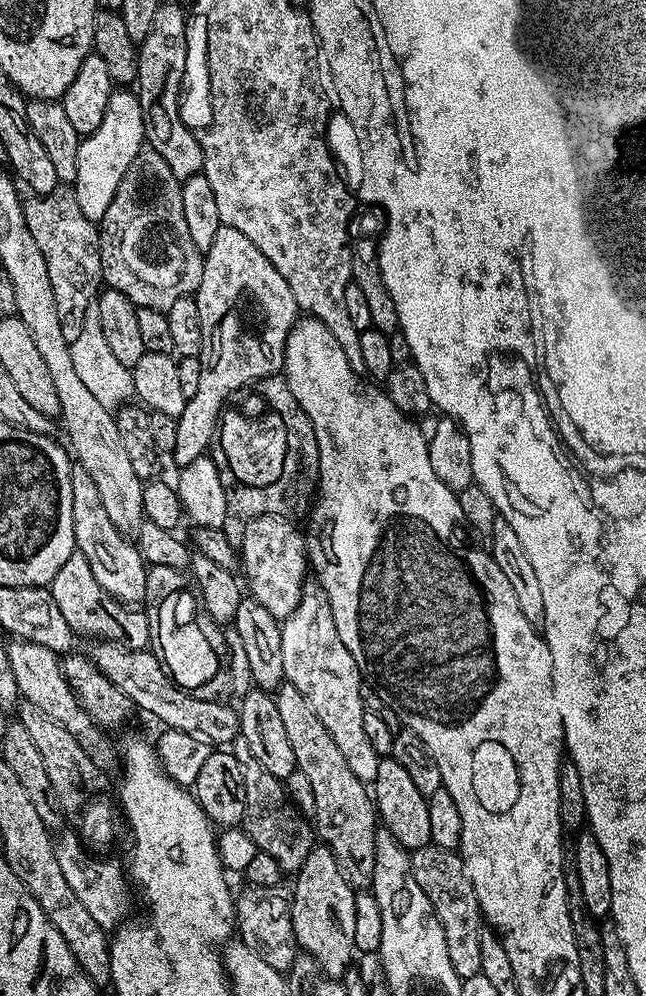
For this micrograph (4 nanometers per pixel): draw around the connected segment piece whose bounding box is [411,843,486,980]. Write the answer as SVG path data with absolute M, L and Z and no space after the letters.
M432 843L415 849L411 853L411 857L414 878L418 881L418 886L422 886L422 894L426 894L426 898L430 898L438 922L442 926L442 934L446 934L446 950L450 950L450 962L454 966L454 974L458 974L461 980L480 975L482 930L486 926L486 921L484 915L480 912L480 903L474 894L474 886L464 872L464 857L460 855L459 851L442 850Z

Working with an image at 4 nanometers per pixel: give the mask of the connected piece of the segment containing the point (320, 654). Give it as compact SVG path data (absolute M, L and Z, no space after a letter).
M316 586L305 590L294 614L283 621L280 633L285 681L308 699L322 726L330 730L330 738L334 738L355 777L365 782L375 780L382 757L370 746L362 727L366 711L366 696L360 693L362 677L350 650L338 638L338 626L334 626L334 614L326 594Z

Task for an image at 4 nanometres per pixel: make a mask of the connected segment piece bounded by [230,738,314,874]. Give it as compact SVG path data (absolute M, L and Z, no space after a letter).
M237 738L230 746L230 751L242 766L242 779L246 786L246 814L242 829L256 843L259 851L270 854L270 858L278 862L285 874L299 872L302 862L306 862L314 847L313 825L304 821L307 820L305 813L290 799L281 780L269 774L258 763L258 758L250 754L250 746L246 746L243 738Z

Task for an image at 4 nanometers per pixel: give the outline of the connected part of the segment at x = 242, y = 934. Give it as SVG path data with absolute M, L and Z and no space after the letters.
M248 884L241 892L235 893L236 901L236 926L238 938L262 962L274 966L274 970L287 973L298 955L298 945L294 934L294 922L292 921L292 897L283 887L271 888L270 886L254 886Z

